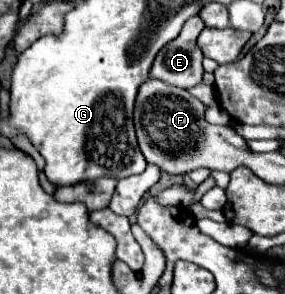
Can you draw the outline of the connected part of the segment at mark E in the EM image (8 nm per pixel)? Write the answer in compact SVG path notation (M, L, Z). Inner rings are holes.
M191 17L177 39L169 41L155 57L149 71L151 77L157 77L169 85L189 89L201 83L203 77L203 53L197 47L197 37L203 31L201 17Z

